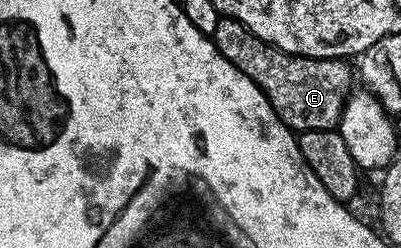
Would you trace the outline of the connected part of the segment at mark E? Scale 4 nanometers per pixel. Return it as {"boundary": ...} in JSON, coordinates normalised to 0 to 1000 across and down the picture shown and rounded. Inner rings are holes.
{"boundary":[[[561,65],[546,69],[529,149],[549,214],[579,262],[599,274],[618,323],[648,351],[668,419],[678,419],[688,468],[698,468],[716,516],[751,532],[840,512],[863,403],[878,375],[873,343],[888,331],[888,298],[870,246],[850,234],[751,234],[736,218],[713,218],[648,161],[648,145],[638,145],[589,77]]]}

